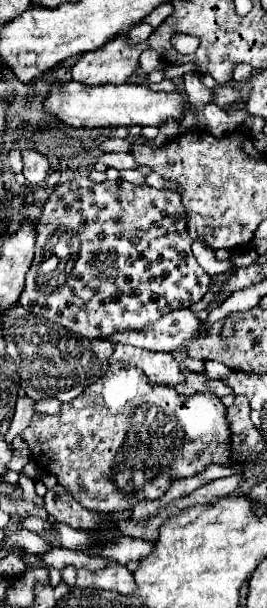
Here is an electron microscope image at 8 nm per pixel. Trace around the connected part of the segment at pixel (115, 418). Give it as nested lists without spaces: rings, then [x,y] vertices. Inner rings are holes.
[[[123,365],[109,367],[109,371],[99,381],[95,381],[95,385],[89,385],[87,389],[83,389],[83,393],[79,397],[75,397],[75,401],[63,403],[59,415],[35,413],[31,425],[21,433],[21,437],[27,441],[27,445],[31,449],[31,459],[37,465],[37,469],[55,475],[57,483],[77,503],[81,503],[89,511],[97,511],[97,513],[123,513],[123,511],[129,511],[129,509],[133,509],[139,503],[139,497],[141,497],[141,501],[155,501],[171,487],[173,479],[183,479],[183,477],[197,475],[197,473],[205,471],[207,465],[211,465],[211,463],[217,463],[217,465],[223,465],[223,467],[231,467],[231,469],[245,467],[245,463],[233,461],[233,455],[231,455],[231,431],[229,431],[229,425],[227,425],[227,409],[225,409],[225,405],[221,403],[221,399],[215,393],[199,393],[199,395],[189,395],[189,397],[179,395],[173,387],[169,389],[169,387],[163,387],[163,385],[151,385],[147,381],[147,377],[143,375],[143,371],[137,369],[135,365],[129,365],[129,369],[123,367]],[[211,441],[217,441],[219,447],[209,447]]]

